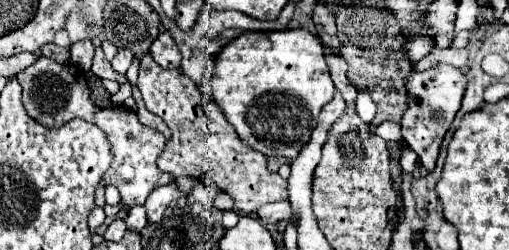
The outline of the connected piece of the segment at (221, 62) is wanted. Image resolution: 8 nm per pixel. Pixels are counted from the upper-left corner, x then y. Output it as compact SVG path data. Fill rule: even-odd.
M307 29L241 33L241 37L229 41L229 43L225 45L225 49L221 49L221 53L217 55L217 59L215 59L215 71L213 71L213 75L209 78L208 86L211 90L208 92L208 95L203 97L203 104L208 99L211 99L213 103L217 103L217 105L223 109L227 121L235 127L237 135L239 135L245 143L249 143L253 149L261 151L261 153L267 155L267 157L281 155L281 157L287 157L287 159L295 159L295 157L297 157L297 153L301 151L301 147L309 141L309 137L311 137L311 133L313 133L313 125L317 125L317 113L319 113L321 107L327 105L327 103L333 99L333 95L335 95L335 85L333 85L333 79L331 79L331 73L329 73L329 67L327 67L327 55L325 55L323 43L319 41L319 37L315 37L315 35L313 35L311 31L307 31Z

